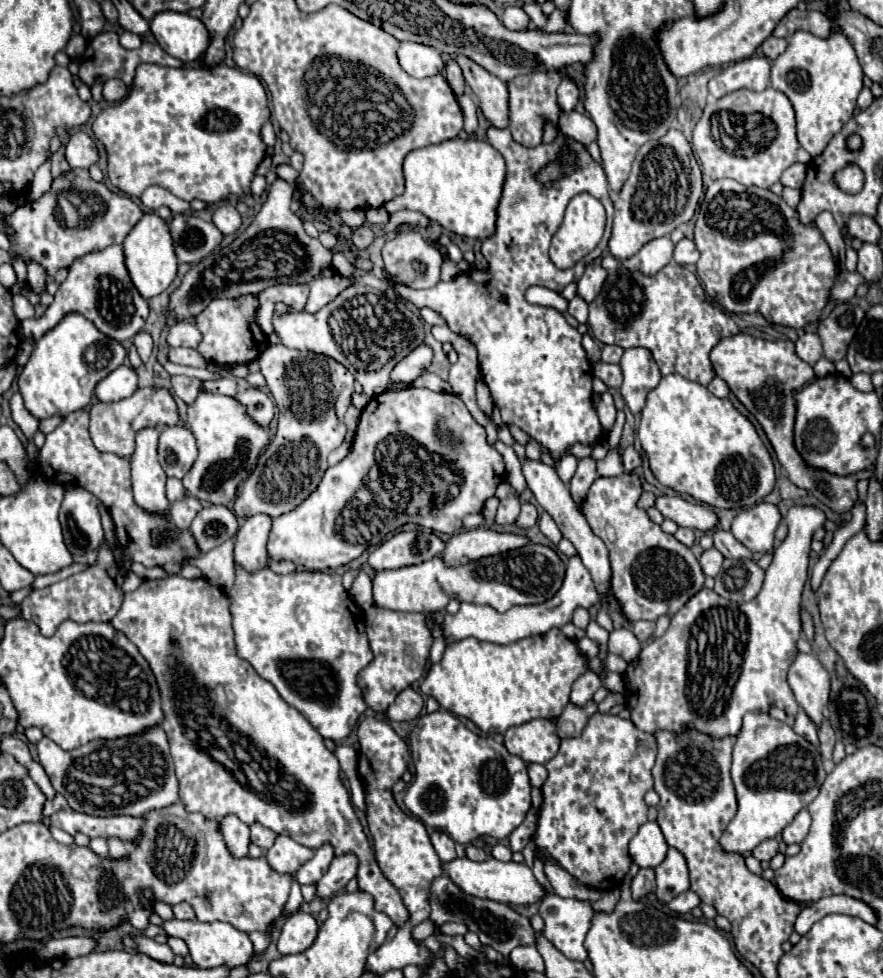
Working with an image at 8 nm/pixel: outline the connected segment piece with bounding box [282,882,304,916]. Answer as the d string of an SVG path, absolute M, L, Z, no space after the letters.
M292 882L292 892L290 892L290 896L288 896L288 900L286 900L284 908L282 908L282 916L290 916L290 914L298 912L300 906L302 906L302 902L304 902L304 898L300 894L300 884Z

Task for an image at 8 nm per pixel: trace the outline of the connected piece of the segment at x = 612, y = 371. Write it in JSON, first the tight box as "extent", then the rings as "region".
{"extent":[594,362,622,388],"region":[[[596,362],[594,364],[594,376],[600,378],[608,388],[620,388],[622,384],[622,370],[618,364],[606,364],[606,362]]]}

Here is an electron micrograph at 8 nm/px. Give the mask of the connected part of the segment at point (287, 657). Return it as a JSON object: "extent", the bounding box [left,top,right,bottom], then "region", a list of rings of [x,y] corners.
{"extent":[228,564,374,744],"region":[[[236,564],[236,582],[228,592],[228,598],[238,656],[248,660],[264,680],[274,684],[280,696],[292,704],[322,738],[330,738],[336,744],[346,740],[368,708],[356,678],[358,672],[374,660],[374,654],[366,638],[364,612],[352,602],[342,586],[342,576],[306,570],[276,574],[270,568],[248,572]]]}

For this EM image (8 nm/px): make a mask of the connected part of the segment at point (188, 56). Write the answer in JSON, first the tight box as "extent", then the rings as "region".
{"extent":[150,12,208,62],"region":[[[158,12],[150,20],[150,32],[164,52],[182,62],[196,62],[208,48],[204,24],[182,12]]]}

